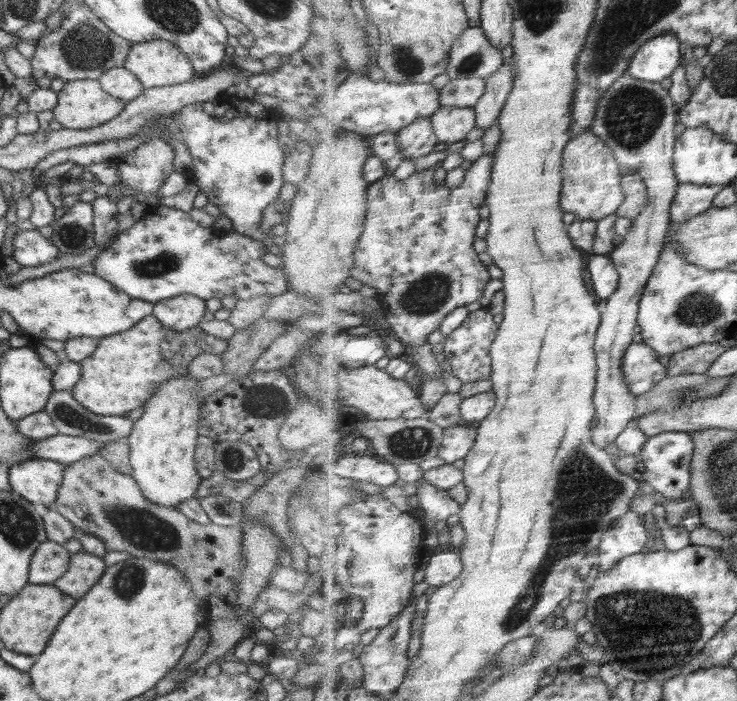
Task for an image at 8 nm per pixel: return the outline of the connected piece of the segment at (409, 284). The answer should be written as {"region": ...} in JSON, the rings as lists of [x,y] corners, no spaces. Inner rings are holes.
{"region":[[[496,149],[466,171],[465,180],[459,188],[451,189],[445,184],[434,186],[434,168],[414,173],[404,181],[386,176],[369,188],[369,212],[365,233],[355,252],[357,265],[353,268],[352,282],[353,286],[368,284],[385,295],[389,304],[387,320],[406,348],[420,348],[428,343],[428,336],[441,328],[450,313],[481,300],[493,279],[489,266],[480,260],[474,244],[482,222],[482,204],[486,204],[489,188],[493,185],[494,162]]]}

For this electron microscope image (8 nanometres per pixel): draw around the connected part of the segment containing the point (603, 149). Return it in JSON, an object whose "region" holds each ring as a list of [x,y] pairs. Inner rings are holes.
{"region":[[[592,130],[575,137],[565,150],[562,208],[565,212],[575,212],[580,219],[604,220],[619,212],[625,204],[626,193],[623,186],[621,164],[609,143],[602,140]]]}

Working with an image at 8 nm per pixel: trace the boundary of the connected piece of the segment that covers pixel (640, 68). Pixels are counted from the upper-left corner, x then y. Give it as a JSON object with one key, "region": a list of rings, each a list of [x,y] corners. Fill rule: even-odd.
{"region":[[[667,33],[648,41],[638,52],[632,61],[629,73],[646,81],[662,82],[673,76],[677,68],[683,65],[682,41],[678,35]]]}

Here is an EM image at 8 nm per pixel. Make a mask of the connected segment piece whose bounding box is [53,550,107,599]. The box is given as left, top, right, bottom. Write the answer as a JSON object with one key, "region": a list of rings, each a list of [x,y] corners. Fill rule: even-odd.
{"region":[[[82,550],[71,555],[69,567],[53,585],[72,598],[82,598],[107,569],[99,556]]]}

